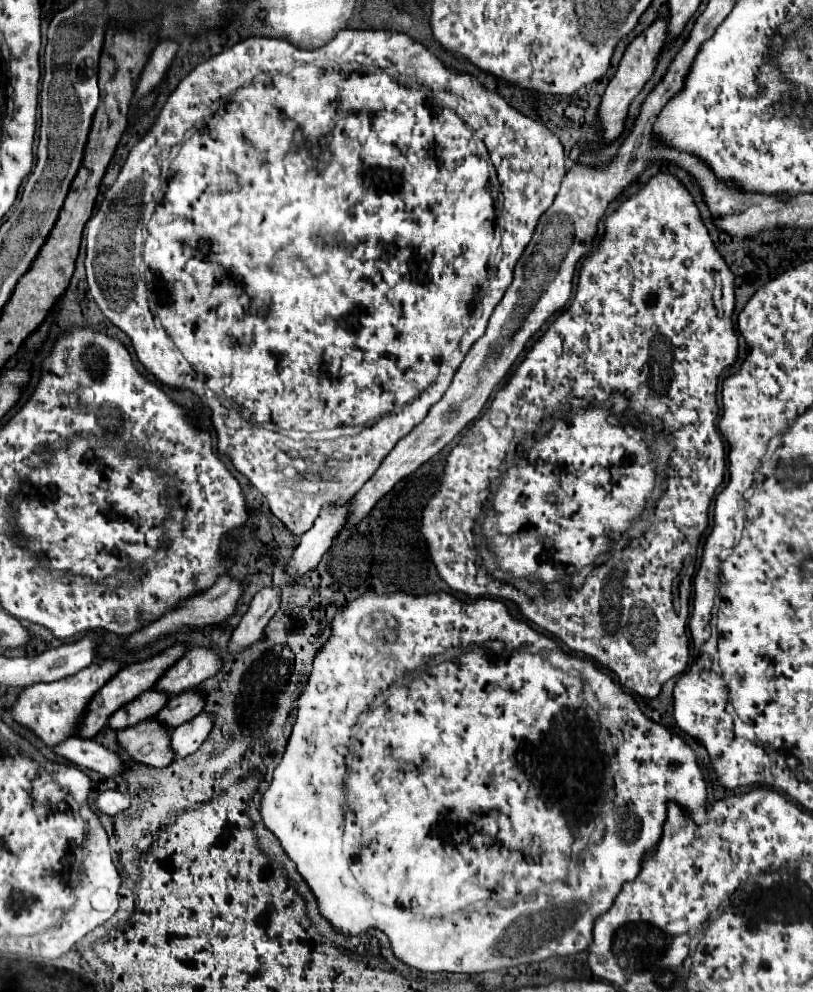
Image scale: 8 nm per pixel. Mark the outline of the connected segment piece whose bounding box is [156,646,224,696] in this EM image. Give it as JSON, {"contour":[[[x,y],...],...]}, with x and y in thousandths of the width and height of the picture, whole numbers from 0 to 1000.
{"contour":[[[261,651],[234,653],[221,667],[204,675],[202,683],[194,685],[192,694],[202,696],[209,702],[216,702],[226,696],[246,692],[251,685],[268,679],[276,665]]]}

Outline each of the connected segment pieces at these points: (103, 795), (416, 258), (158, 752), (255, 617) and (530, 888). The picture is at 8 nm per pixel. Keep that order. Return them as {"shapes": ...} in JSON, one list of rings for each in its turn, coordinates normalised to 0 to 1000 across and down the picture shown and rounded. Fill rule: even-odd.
{"shapes":[[[[130,796],[130,798],[123,798],[121,804],[118,804],[118,815],[125,817],[128,821],[145,821],[145,819],[153,819],[160,815],[160,802],[148,798],[148,796]]],[[[421,30],[421,34],[416,34],[411,40],[406,40],[401,46],[396,46],[391,50],[369,50],[362,44],[357,44],[354,40],[344,40],[344,38],[303,38],[293,44],[288,44],[285,48],[261,56],[256,63],[244,65],[209,95],[207,103],[202,105],[199,113],[194,115],[194,121],[182,131],[182,135],[162,149],[162,153],[170,153],[170,155],[165,155],[162,163],[160,163],[160,155],[157,155],[145,181],[140,183],[140,188],[135,192],[128,194],[128,204],[125,204],[123,212],[106,226],[106,276],[108,276],[111,298],[121,304],[128,319],[162,343],[170,363],[187,379],[192,379],[192,383],[197,387],[202,387],[212,393],[234,393],[244,399],[248,411],[236,411],[229,417],[239,423],[244,423],[244,417],[258,417],[258,425],[261,425],[261,431],[266,433],[266,442],[268,442],[268,456],[285,464],[288,472],[295,478],[300,478],[327,500],[335,518],[339,522],[344,522],[349,526],[349,530],[367,540],[374,538],[386,528],[386,524],[391,522],[399,508],[416,508],[416,506],[426,506],[428,502],[433,502],[448,490],[448,486],[453,486],[458,482],[458,478],[465,474],[465,470],[480,458],[480,454],[487,450],[487,446],[492,442],[497,442],[512,427],[517,427],[519,421],[524,421],[526,411],[534,405],[539,405],[539,401],[544,401],[544,397],[551,393],[571,359],[576,357],[581,347],[588,341],[593,341],[603,317],[608,315],[608,310],[613,308],[622,290],[630,284],[632,268],[635,268],[637,260],[642,258],[642,252],[647,252],[649,244],[654,242],[654,236],[662,228],[664,218],[681,204],[681,198],[689,192],[691,179],[696,177],[694,149],[691,149],[689,141],[667,123],[659,123],[659,121],[640,115],[613,93],[598,91],[595,85],[590,85],[581,75],[563,73],[558,69],[546,67],[514,40],[504,38],[502,34],[490,34],[490,32],[482,34],[482,30]],[[445,109],[450,109],[450,113],[482,113],[480,123],[472,123],[477,127],[435,127],[435,123],[443,125]]],[[[189,722],[145,736],[145,748],[160,758],[167,768],[187,774],[204,774],[214,768],[214,756],[209,752],[209,734],[194,728]]],[[[339,591],[322,593],[310,603],[305,617],[295,625],[293,633],[288,635],[280,655],[283,657],[293,657],[293,655],[308,651],[310,647],[320,645],[322,643],[322,635],[327,633],[332,623],[342,617],[342,613],[344,613],[344,593],[339,593]]],[[[455,593],[443,603],[423,609],[423,613],[416,615],[416,619],[408,623],[406,641],[396,649],[396,653],[391,653],[381,683],[367,704],[367,720],[352,750],[349,762],[337,776],[332,794],[322,800],[320,825],[327,837],[332,837],[342,845],[347,857],[364,871],[367,881],[374,885],[374,889],[381,893],[384,901],[389,903],[394,921],[408,931],[408,935],[416,942],[421,942],[423,946],[431,946],[431,944],[448,942],[455,935],[470,938],[480,946],[485,964],[492,970],[519,980],[581,982],[581,980],[600,980],[600,978],[637,974],[637,972],[664,970],[677,964],[711,962],[723,958],[723,954],[728,952],[728,935],[733,925],[740,923],[745,917],[750,917],[750,913],[755,913],[755,907],[763,901],[765,893],[770,889],[777,889],[782,881],[787,881],[790,867],[795,865],[795,861],[804,859],[804,853],[809,855],[809,849],[814,845],[814,835],[822,825],[822,808],[831,808],[841,819],[846,819],[846,823],[859,833],[868,829],[871,825],[868,790],[856,770],[856,762],[846,754],[846,750],[841,750],[836,742],[829,742],[814,730],[802,728],[787,716],[785,708],[775,700],[770,700],[768,694],[760,688],[755,688],[745,677],[740,677],[740,700],[736,700],[736,692],[721,692],[721,683],[713,683],[716,679],[711,679],[711,675],[694,677],[691,671],[681,667],[681,663],[667,657],[667,655],[677,655],[677,645],[679,643],[672,643],[669,639],[659,637],[647,627],[632,623],[617,605],[588,603],[588,605],[571,607],[551,597],[512,601],[512,599],[497,599],[497,597],[465,599]],[[610,645],[620,645],[615,657],[605,657],[605,653],[600,653],[600,651],[608,651]],[[556,649],[568,649],[573,655],[558,665],[546,665],[541,669],[529,667],[529,671],[524,671],[522,675],[509,677],[509,683],[504,683],[499,692],[485,690],[490,688],[497,675],[517,671],[529,663],[536,663],[546,653]],[[718,715],[731,716],[731,718],[740,716],[740,720],[745,720],[745,728],[755,728],[755,736],[760,736],[760,740],[770,744],[770,752],[775,752],[775,764],[765,768],[765,780],[758,780],[752,784],[753,791],[758,792],[758,810],[745,821],[739,816],[740,810],[743,813],[748,805],[743,803],[743,798],[749,792],[749,774],[744,769],[750,767],[752,777],[758,779],[760,776],[758,762],[750,765],[749,762],[739,763],[739,756],[736,758],[736,748],[721,730]],[[433,750],[435,750],[438,764],[433,764],[431,770],[426,772],[426,760],[428,756],[433,756]],[[704,873],[711,873],[711,883],[701,883]]]]}

